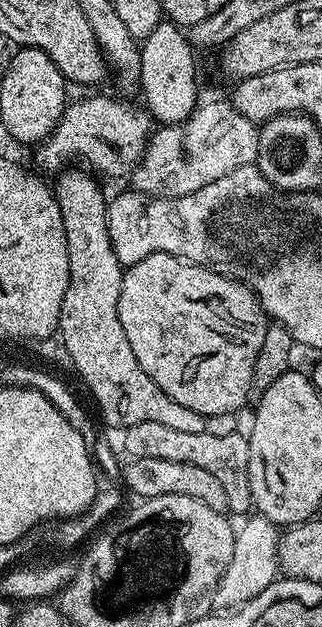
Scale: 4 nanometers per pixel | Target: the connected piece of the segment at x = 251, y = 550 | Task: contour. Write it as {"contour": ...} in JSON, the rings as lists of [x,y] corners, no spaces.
{"contour":[[[258,513],[244,518],[242,523],[243,528],[240,526],[235,532],[233,557],[229,557],[229,565],[225,565],[225,573],[221,573],[221,581],[217,581],[215,586],[214,606],[219,609],[238,609],[245,606],[249,601],[253,601],[253,597],[257,597],[257,593],[275,582],[280,574],[280,528]]]}

